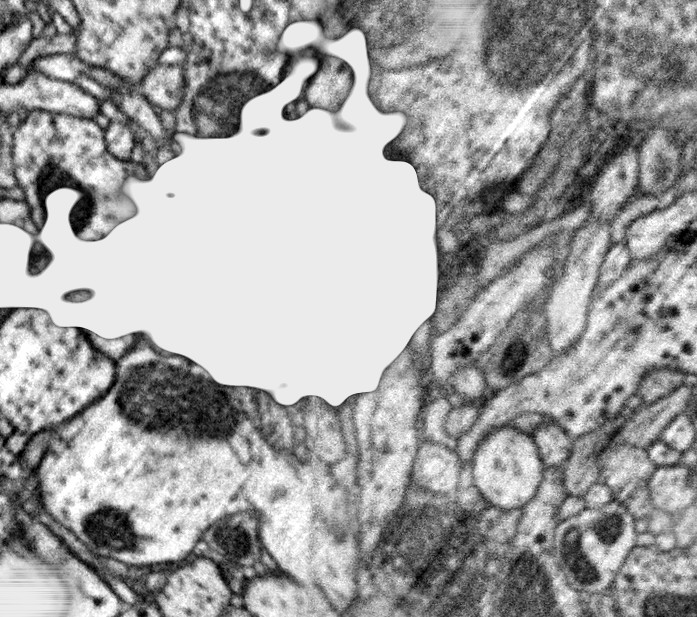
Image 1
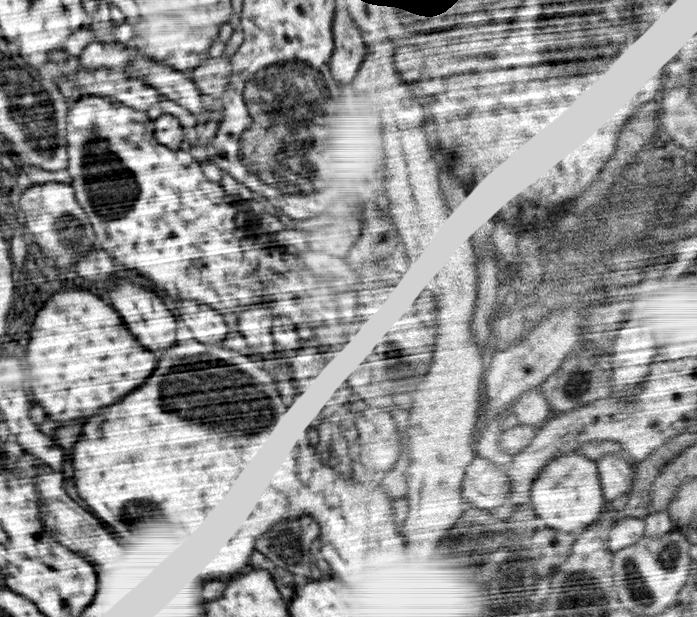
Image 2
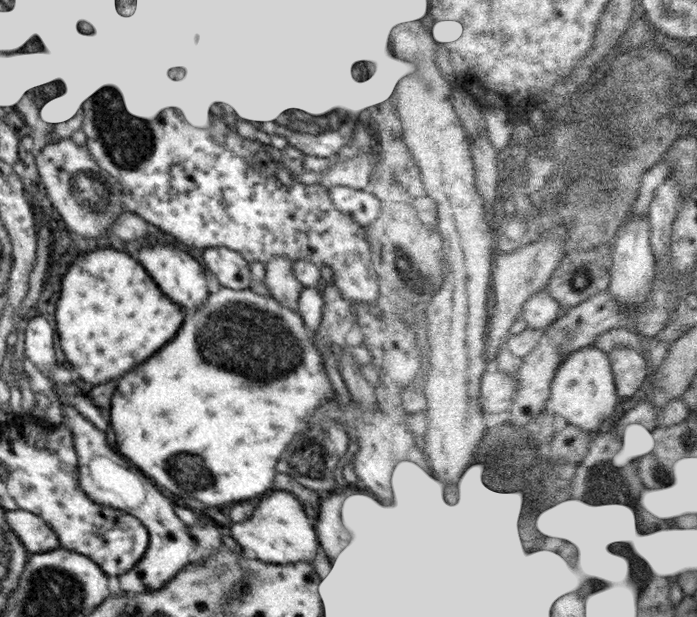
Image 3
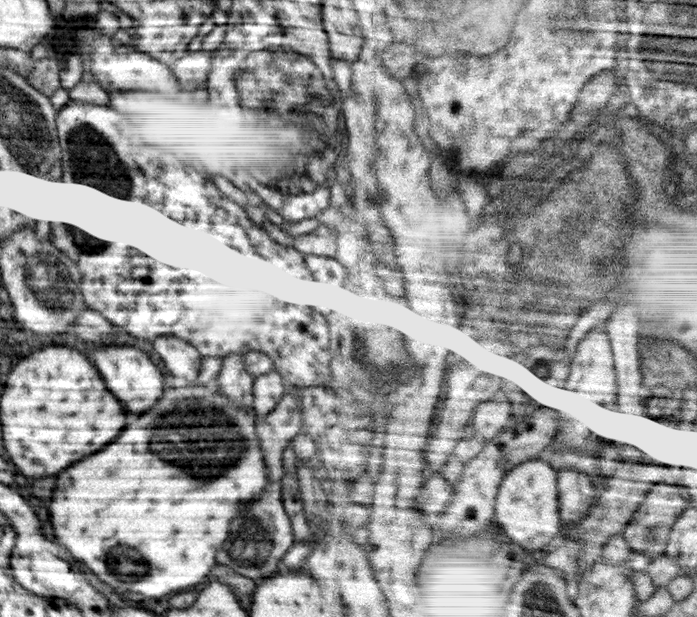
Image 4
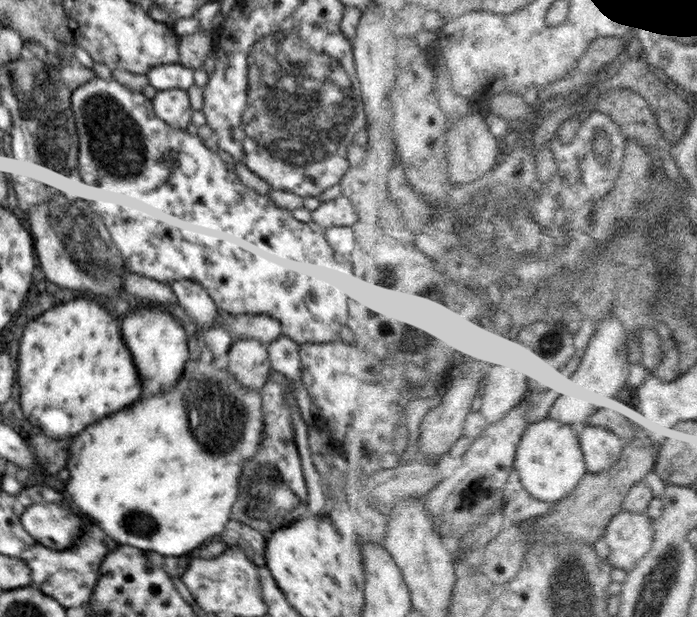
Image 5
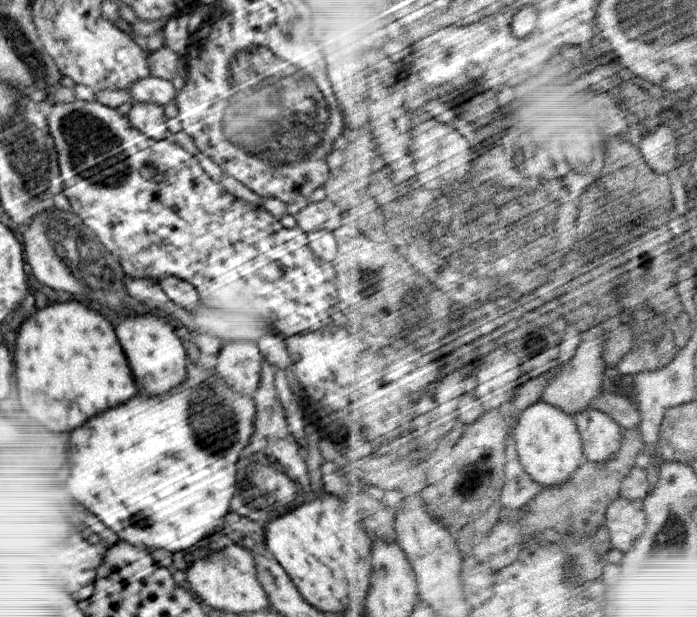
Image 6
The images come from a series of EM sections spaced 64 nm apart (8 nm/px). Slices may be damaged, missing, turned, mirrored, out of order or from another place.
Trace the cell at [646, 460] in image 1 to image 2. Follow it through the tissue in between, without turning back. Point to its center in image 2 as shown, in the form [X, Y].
[693, 510]

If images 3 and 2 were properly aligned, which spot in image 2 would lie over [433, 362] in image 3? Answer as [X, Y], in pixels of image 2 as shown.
[413, 451]

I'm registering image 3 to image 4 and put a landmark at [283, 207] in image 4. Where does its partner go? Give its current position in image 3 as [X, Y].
[308, 147]

